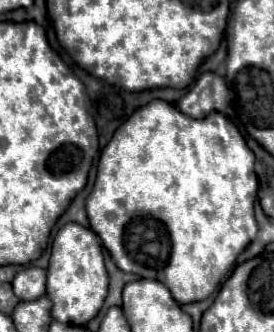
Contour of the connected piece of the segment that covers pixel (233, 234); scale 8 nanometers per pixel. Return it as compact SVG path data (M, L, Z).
M154 99L136 109L116 129L106 151L102 149L98 177L86 199L86 213L90 227L100 235L104 247L122 271L162 281L182 305L206 299L226 277L242 249L256 237L256 191L254 153L234 123L222 113L192 119L176 105Z

